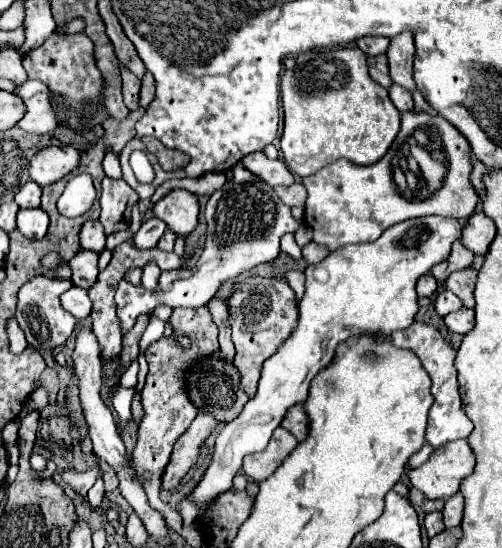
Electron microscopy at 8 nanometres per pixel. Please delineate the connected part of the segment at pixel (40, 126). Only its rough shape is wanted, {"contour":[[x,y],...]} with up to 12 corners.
{"contour":[[46,94],[24,100],[28,112],[18,122],[32,134],[58,126]]}

